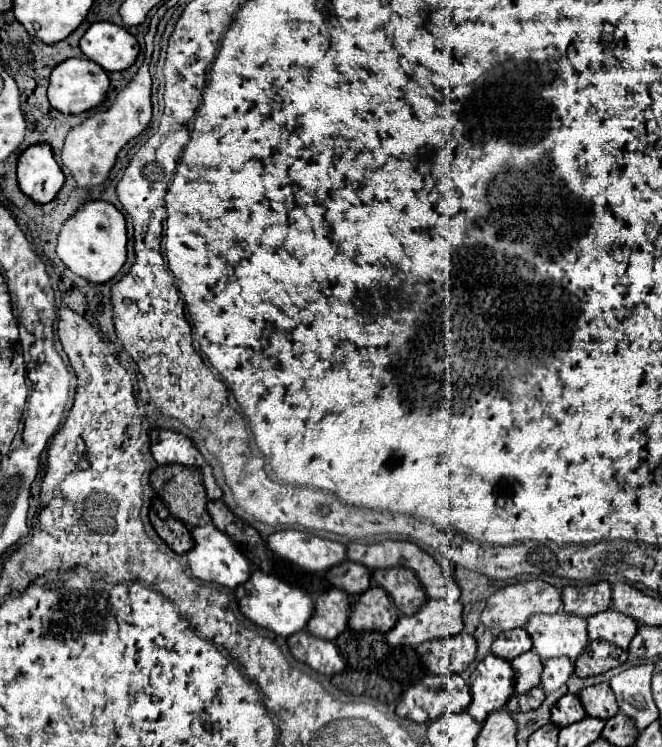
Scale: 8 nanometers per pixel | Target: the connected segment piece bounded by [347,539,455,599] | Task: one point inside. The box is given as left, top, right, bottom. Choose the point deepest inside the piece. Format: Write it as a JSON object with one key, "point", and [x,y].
{"point":[387,553]}

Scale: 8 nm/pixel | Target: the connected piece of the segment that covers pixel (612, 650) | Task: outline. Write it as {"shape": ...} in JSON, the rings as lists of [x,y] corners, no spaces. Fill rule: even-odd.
{"shape":[[[591,641],[587,649],[575,661],[575,673],[579,677],[599,675],[609,671],[611,667],[621,665],[627,659],[627,651],[613,647],[613,643],[605,641]]]}

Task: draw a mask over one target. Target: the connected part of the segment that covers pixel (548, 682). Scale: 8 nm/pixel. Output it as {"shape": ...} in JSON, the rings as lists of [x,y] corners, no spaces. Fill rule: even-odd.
{"shape":[[[555,657],[547,659],[543,663],[543,673],[541,673],[541,687],[545,693],[557,691],[573,673],[573,661],[569,657]]]}

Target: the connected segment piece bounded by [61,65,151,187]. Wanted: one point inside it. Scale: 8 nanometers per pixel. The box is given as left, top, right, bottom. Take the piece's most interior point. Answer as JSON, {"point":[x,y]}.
{"point":[90,150]}

